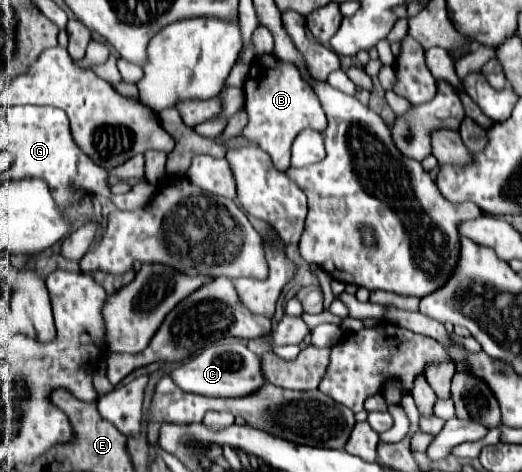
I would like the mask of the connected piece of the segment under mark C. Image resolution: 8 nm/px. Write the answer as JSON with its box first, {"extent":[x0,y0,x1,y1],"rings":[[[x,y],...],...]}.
{"extent":[171,344,267,398],"rings":[[[213,344],[191,356],[177,370],[173,370],[171,378],[185,392],[193,392],[201,396],[215,396],[215,398],[249,396],[267,384],[267,378],[261,368],[261,358],[253,354],[245,344],[227,344],[227,346]]]}

